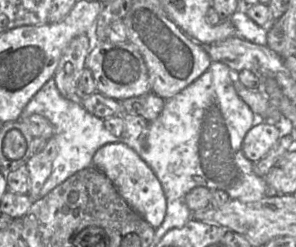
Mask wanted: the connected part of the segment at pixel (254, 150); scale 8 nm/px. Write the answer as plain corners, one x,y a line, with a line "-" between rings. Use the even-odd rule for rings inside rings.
256,118
252,128
245,135
242,142
242,151
247,159
256,163
264,158
279,140
279,129
274,124
268,124
263,118

